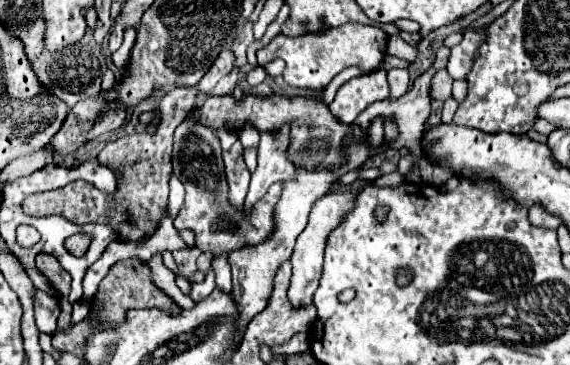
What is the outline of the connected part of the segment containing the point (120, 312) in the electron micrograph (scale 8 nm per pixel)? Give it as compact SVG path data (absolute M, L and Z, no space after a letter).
M129 257L123 261L117 261L109 273L103 277L99 283L99 289L95 293L95 323L101 325L103 329L115 329L127 319L129 309L149 309L149 307L161 307L169 315L179 315L181 309L179 305L165 293L161 291L153 279L151 279L151 269L149 263L139 259L139 257Z

